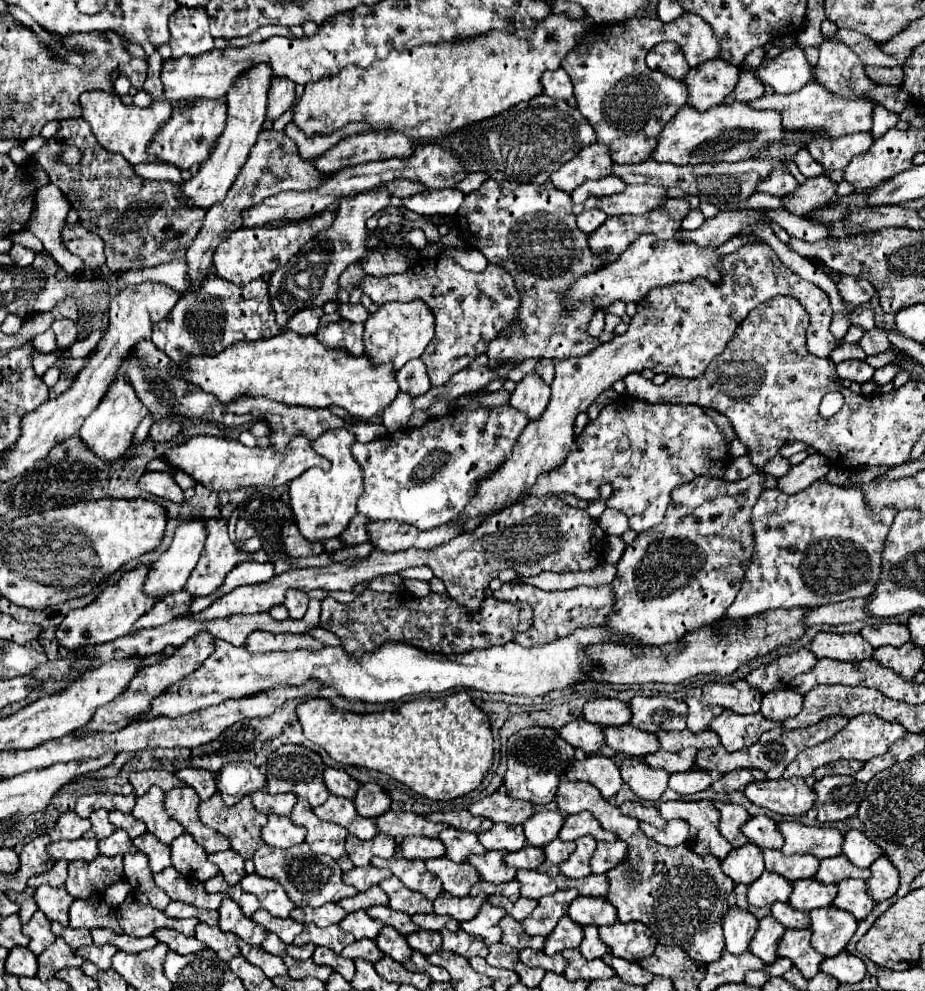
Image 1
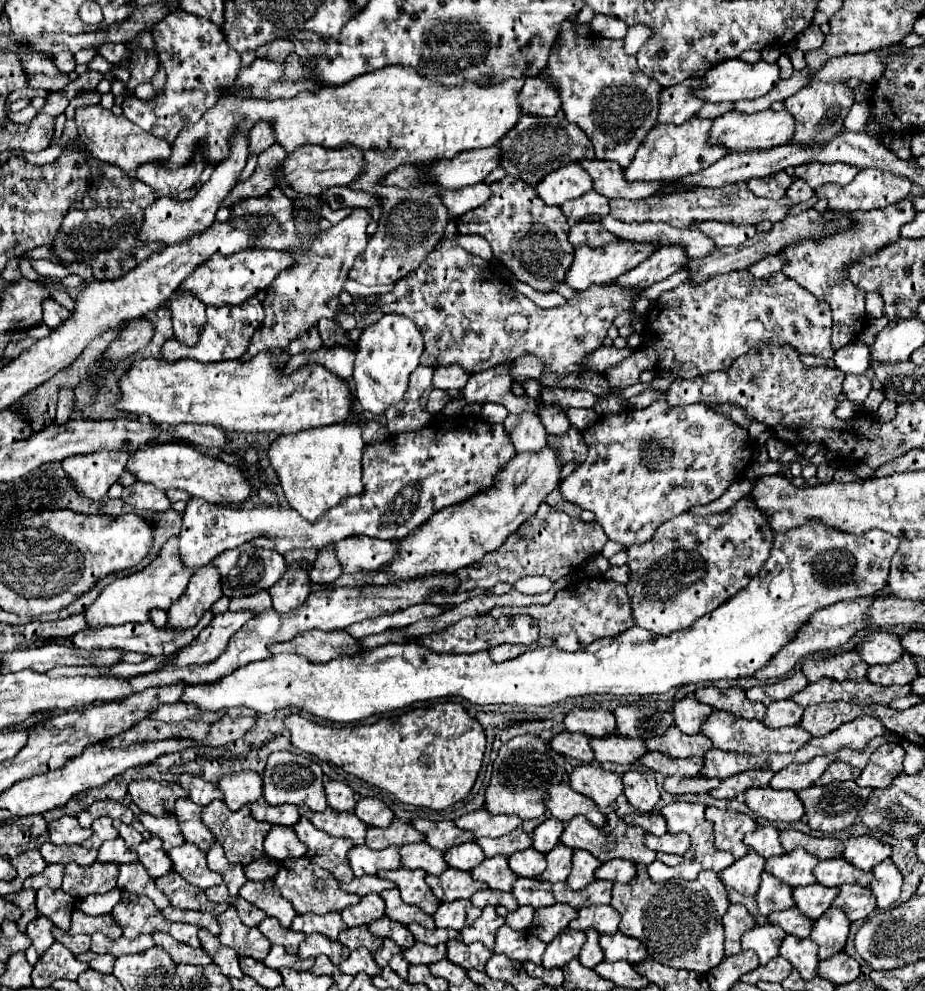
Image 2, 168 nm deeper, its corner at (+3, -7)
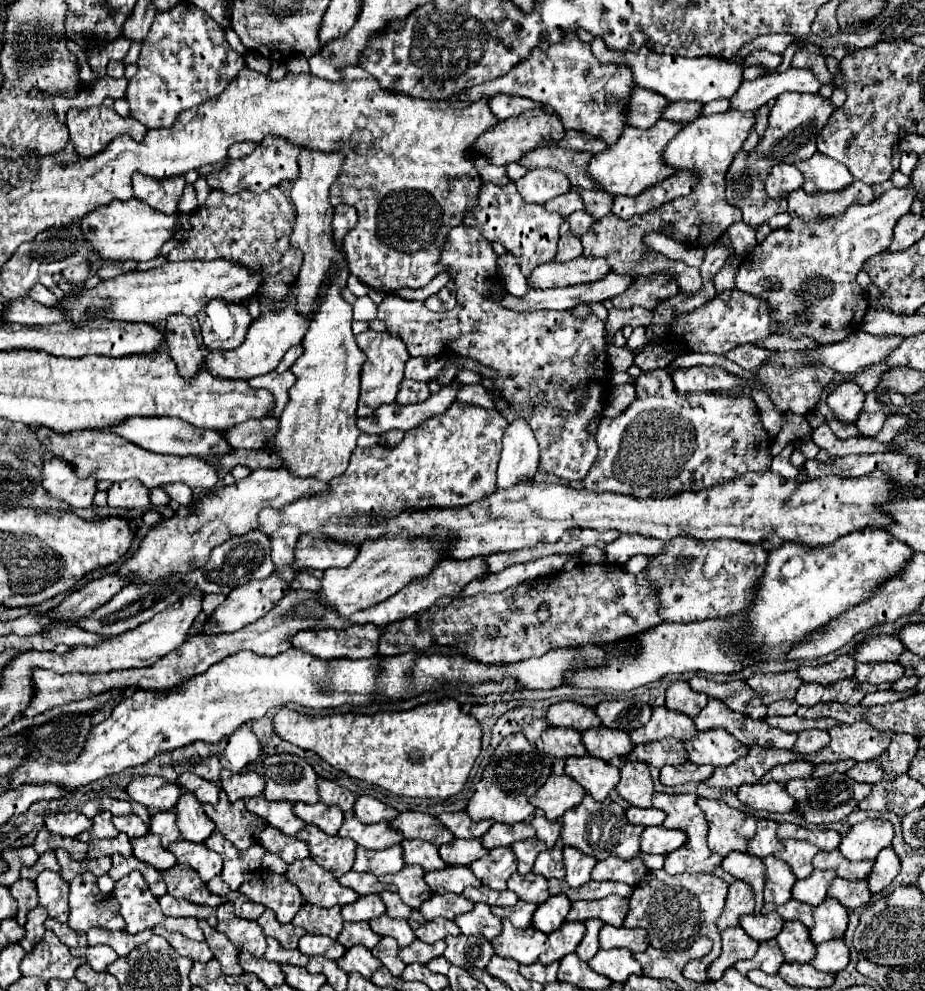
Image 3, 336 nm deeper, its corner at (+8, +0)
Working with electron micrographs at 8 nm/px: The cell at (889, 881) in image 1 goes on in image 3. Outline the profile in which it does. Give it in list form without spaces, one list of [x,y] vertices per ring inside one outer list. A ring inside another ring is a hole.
[[[883,848],[879,852],[879,856],[875,858],[875,866],[867,878],[869,890],[873,894],[885,890],[891,884],[891,880],[899,874],[899,866],[901,866],[901,862],[899,862],[897,854],[891,848]]]

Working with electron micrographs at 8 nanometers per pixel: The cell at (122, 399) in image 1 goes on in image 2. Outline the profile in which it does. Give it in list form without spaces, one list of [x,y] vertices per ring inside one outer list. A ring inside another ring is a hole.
[[[102,449],[98,453],[88,455],[74,455],[62,461],[62,467],[66,475],[78,485],[78,491],[84,497],[90,497],[92,501],[100,501],[110,485],[122,475],[126,469],[126,461],[130,457],[130,451],[108,451]]]

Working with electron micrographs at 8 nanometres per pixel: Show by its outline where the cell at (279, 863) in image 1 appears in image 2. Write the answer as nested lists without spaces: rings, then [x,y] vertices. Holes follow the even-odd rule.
[[[298,857],[298,859],[286,859],[280,861],[280,873],[276,875],[276,885],[280,889],[280,895],[290,901],[296,909],[298,915],[302,913],[316,913],[316,915],[326,915],[330,911],[342,911],[346,907],[352,907],[360,901],[358,895],[352,893],[344,893],[338,885],[338,881],[324,869],[320,869],[318,865],[310,863],[308,857]]]

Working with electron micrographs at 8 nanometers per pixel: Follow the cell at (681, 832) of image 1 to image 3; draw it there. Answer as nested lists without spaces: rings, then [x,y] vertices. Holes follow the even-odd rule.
[[[665,826],[645,828],[641,834],[641,852],[645,854],[669,854],[687,842],[683,830],[669,830]]]

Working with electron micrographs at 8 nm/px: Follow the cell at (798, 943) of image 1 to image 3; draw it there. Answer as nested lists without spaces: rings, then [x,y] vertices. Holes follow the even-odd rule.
[[[785,922],[781,934],[775,938],[785,960],[811,962],[815,956],[815,944],[809,938],[809,930],[801,922]]]

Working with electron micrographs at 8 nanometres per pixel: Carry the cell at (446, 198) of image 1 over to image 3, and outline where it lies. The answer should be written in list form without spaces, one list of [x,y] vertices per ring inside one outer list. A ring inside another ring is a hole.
[[[481,158],[477,164],[479,164],[477,168],[481,170],[481,178],[485,178],[485,182],[495,182],[495,184],[499,184],[499,186],[505,186],[505,184],[511,182],[511,178],[507,176],[507,170],[505,170],[505,168],[493,166],[493,164],[489,164],[485,158]]]

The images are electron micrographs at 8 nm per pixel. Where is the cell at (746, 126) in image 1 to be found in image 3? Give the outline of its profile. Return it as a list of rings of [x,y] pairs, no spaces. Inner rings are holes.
[[[657,120],[651,128],[647,130],[637,130],[637,128],[625,128],[621,138],[605,148],[603,152],[593,154],[589,168],[587,168],[587,176],[591,180],[595,180],[603,192],[609,192],[613,196],[637,196],[641,192],[645,192],[647,188],[663,182],[665,178],[671,176],[673,168],[665,166],[661,162],[661,150],[665,150],[665,146],[669,144],[669,140],[681,130],[683,126],[679,122],[669,122],[669,120]]]

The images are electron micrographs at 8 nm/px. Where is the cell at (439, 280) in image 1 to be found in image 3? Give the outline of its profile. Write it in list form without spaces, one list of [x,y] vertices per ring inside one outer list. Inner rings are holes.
[[[457,226],[451,230],[449,238],[447,238],[447,244],[445,244],[445,254],[441,254],[441,262],[445,262],[445,266],[449,266],[449,272],[451,276],[455,278],[457,282],[457,304],[453,310],[449,312],[431,312],[425,308],[423,302],[417,302],[417,300],[405,300],[397,294],[385,294],[383,302],[379,304],[379,320],[383,320],[387,324],[387,330],[389,334],[397,334],[401,336],[401,340],[405,342],[407,346],[407,352],[411,356],[441,356],[441,354],[453,354],[453,356],[465,356],[465,358],[471,358],[471,360],[477,360],[481,362],[483,366],[489,366],[493,370],[497,371],[497,375],[492,378],[493,388],[492,394],[494,397],[493,404],[495,404],[495,410],[499,414],[503,414],[509,422],[517,420],[517,418],[523,418],[529,422],[535,438],[537,438],[537,444],[539,444],[539,450],[541,450],[541,468],[549,474],[555,474],[563,480],[583,480],[593,462],[597,460],[597,442],[595,442],[595,436],[587,432],[587,426],[593,422],[593,420],[601,420],[603,418],[603,406],[605,406],[605,396],[609,392],[609,380],[611,380],[611,368],[607,366],[607,346],[605,346],[605,338],[603,338],[603,330],[605,330],[605,322],[599,320],[597,316],[589,316],[585,320],[577,320],[571,316],[569,310],[565,312],[549,312],[549,310],[541,310],[541,312],[533,312],[533,314],[517,314],[513,310],[505,310],[499,302],[501,302],[501,296],[503,296],[503,284],[497,276],[497,254],[493,252],[491,248],[491,242],[485,240],[475,228],[469,228],[469,226]]]

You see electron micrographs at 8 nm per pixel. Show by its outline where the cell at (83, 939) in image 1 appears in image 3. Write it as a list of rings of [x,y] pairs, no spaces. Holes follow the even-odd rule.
[[[53,918],[45,920],[45,928],[47,928],[47,930],[53,930],[53,932],[61,938],[61,942],[65,942],[69,948],[87,946],[87,936],[85,936],[85,932],[75,932],[75,930],[71,930],[67,924],[61,924],[61,922],[53,920]]]

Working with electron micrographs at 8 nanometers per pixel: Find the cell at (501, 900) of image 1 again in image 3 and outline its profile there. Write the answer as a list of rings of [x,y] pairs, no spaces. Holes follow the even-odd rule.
[[[519,900],[515,906],[505,908],[505,906],[491,906],[491,912],[499,918],[507,918],[511,920],[517,928],[533,928],[533,912],[537,910],[537,906]]]

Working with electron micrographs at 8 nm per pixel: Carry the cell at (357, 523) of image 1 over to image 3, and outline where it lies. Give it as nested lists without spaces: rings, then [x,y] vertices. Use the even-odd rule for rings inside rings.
[[[301,572],[301,574],[295,578],[295,582],[291,584],[291,588],[293,588],[293,590],[319,590],[319,588],[321,588],[321,582],[319,582],[315,576],[311,576],[311,574],[307,574],[307,572]]]

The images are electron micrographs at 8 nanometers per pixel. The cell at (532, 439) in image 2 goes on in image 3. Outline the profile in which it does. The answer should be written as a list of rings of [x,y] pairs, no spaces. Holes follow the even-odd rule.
[[[511,422],[505,430],[501,460],[497,468],[497,488],[511,488],[531,480],[539,468],[539,446],[527,422]]]

